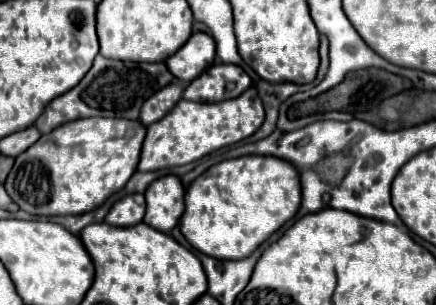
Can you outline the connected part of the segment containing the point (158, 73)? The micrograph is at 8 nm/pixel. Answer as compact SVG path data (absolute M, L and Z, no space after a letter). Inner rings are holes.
M96 55L86 77L64 95L56 97L48 103L46 111L36 119L36 127L40 133L50 133L62 123L82 119L82 117L118 117L118 119L138 119L142 103L158 93L162 87L170 85L174 75L170 75L164 63L130 63L130 61L114 61L102 55Z

